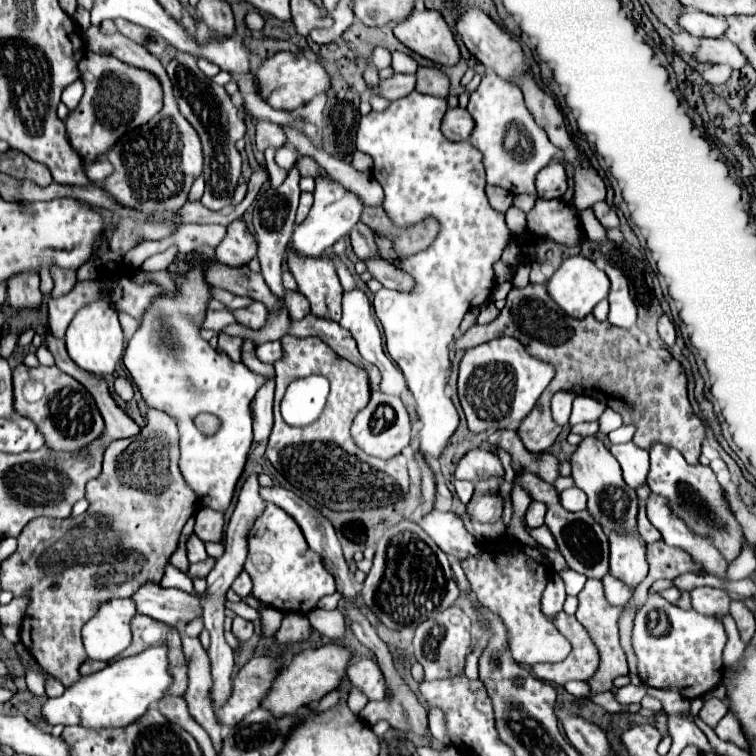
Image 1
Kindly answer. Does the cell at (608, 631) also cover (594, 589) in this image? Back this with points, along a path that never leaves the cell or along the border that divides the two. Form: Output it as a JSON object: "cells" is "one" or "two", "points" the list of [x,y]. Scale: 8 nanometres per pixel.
{"cells":"one","points":[[596,610]]}

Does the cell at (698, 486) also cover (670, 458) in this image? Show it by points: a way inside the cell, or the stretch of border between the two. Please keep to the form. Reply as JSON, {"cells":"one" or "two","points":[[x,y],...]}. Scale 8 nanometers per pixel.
{"cells":"one","points":[[684,472]]}

